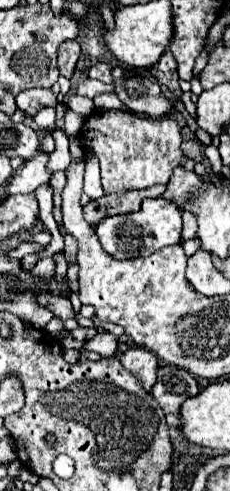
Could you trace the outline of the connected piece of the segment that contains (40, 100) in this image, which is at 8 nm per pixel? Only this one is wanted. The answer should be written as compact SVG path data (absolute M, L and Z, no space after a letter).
M28 89L16 97L16 109L34 117L42 107L56 107L56 95L50 89Z

